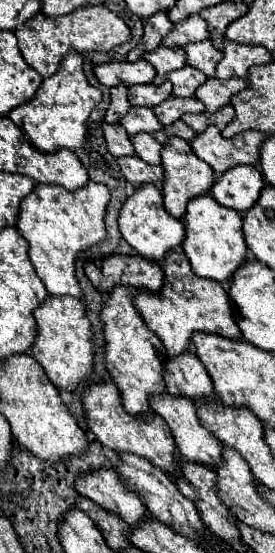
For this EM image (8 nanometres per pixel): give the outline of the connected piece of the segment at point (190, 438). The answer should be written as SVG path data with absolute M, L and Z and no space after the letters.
M168 393L152 399L152 411L170 425L178 451L188 459L204 465L222 463L220 441L200 425L196 407L188 397L172 397Z

